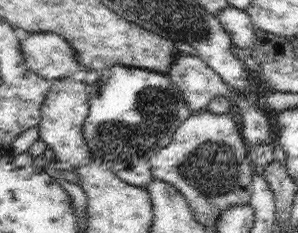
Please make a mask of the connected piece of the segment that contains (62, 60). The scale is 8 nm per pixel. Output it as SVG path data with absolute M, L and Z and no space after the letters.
M56 32L26 34L22 37L24 56L32 71L56 83L72 77L80 67L80 56L66 36Z

